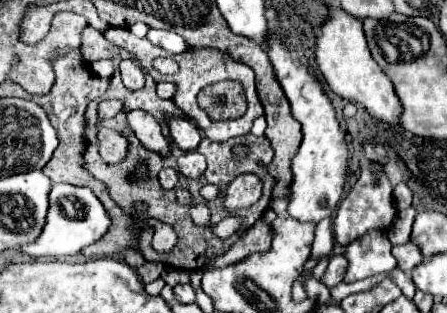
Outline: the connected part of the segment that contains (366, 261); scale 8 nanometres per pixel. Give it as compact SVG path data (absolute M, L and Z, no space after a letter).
M368 231L368 235L362 235L360 239L352 241L346 247L346 257L350 265L344 281L352 283L358 279L392 271L396 267L396 259L390 249L392 245L384 231Z

